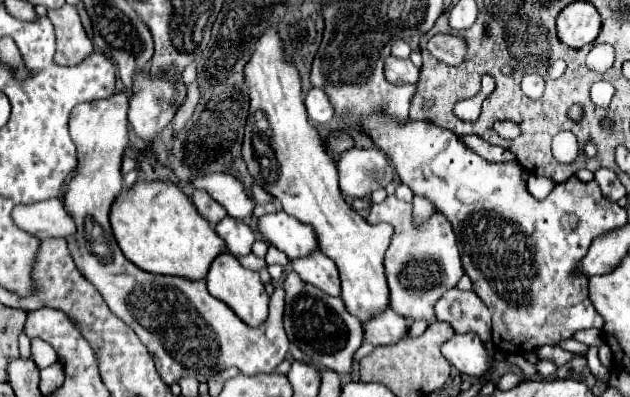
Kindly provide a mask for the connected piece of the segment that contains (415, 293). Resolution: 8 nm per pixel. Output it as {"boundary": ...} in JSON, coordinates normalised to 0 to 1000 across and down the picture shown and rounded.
{"boundary":[[[616,491],[603,516],[590,516],[584,557],[613,557],[625,572],[625,597],[610,647],[610,678],[619,728],[619,778],[648,809],[673,804],[679,819],[692,809],[689,768],[702,738],[724,723],[737,693],[724,592],[714,557],[702,537],[689,537],[670,572],[654,567],[654,516]]]}

